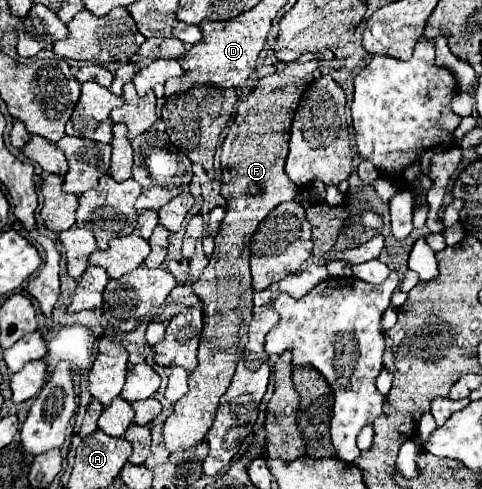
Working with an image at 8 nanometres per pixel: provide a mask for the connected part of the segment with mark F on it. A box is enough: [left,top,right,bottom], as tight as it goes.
[163,61,343,451]

